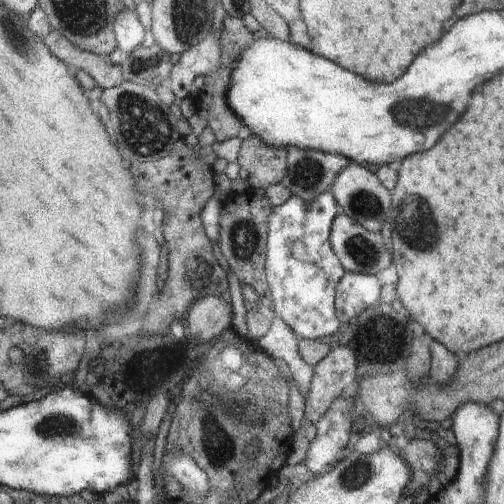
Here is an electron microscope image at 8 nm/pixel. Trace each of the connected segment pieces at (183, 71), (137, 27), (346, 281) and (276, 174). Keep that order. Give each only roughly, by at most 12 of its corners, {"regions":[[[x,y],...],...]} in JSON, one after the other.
{"regions":[[[219,30],[182,53],[167,86],[175,98],[193,94],[220,68]],[[124,8],[115,20],[115,38],[124,55],[144,40],[136,10]],[[346,270],[335,292],[342,327],[374,306],[376,275]],[[241,141],[239,176],[253,191],[282,182],[286,150]]]}

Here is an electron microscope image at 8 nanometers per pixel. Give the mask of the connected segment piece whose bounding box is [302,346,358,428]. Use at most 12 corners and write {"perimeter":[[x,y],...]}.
{"perimeter":[[350,348],[313,365],[302,424],[318,424],[356,385]]}

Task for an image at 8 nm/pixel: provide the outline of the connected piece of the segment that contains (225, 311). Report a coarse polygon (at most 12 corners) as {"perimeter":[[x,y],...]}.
{"perimeter":[[200,297],[184,318],[190,338],[208,342],[231,328],[232,304]]}

